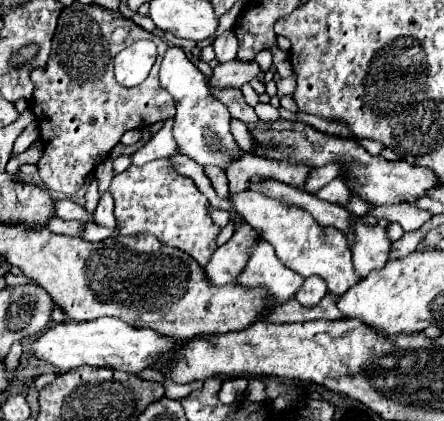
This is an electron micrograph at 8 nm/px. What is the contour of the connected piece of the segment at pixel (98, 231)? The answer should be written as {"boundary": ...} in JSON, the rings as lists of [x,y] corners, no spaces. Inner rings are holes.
{"boundary":[[[84,224],[84,234],[82,238],[84,240],[90,240],[90,242],[100,242],[108,236],[114,236],[112,230],[104,228],[104,226],[98,226],[98,224]]]}

